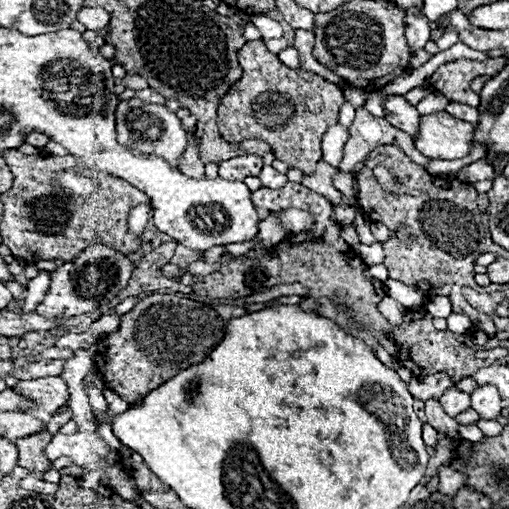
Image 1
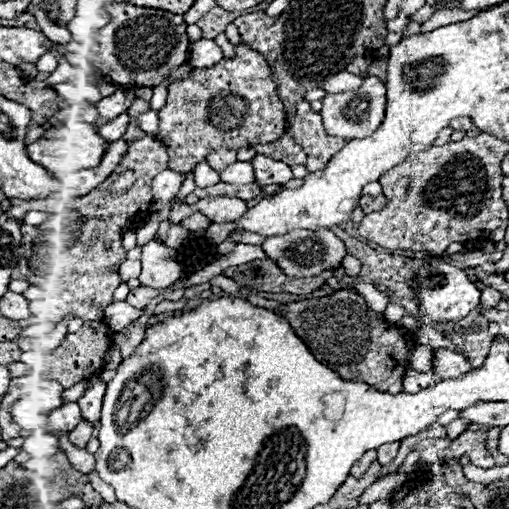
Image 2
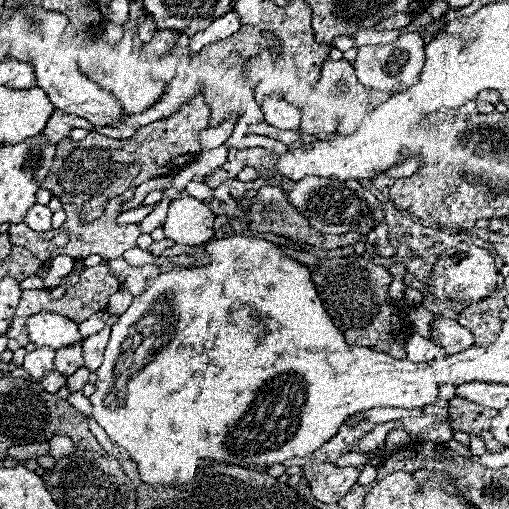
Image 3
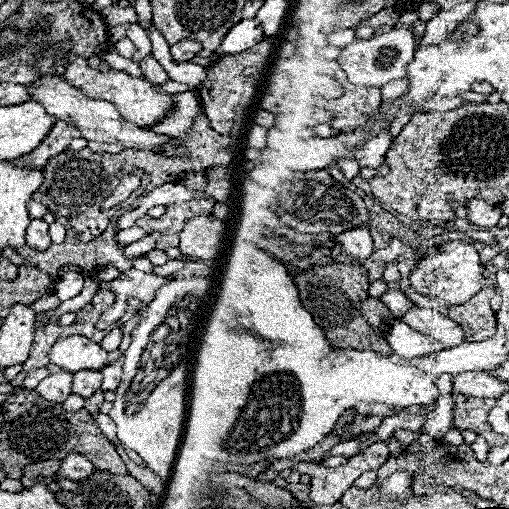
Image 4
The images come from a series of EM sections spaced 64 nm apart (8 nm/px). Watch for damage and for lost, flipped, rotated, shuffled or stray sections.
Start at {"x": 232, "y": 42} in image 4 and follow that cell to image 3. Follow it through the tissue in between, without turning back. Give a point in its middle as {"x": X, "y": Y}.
{"x": 225, "y": 27}

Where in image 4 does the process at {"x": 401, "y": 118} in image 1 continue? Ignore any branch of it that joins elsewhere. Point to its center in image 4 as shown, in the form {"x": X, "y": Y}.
{"x": 182, "y": 53}

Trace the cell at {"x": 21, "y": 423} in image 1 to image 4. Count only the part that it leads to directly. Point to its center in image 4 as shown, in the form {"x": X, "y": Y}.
{"x": 479, "y": 385}

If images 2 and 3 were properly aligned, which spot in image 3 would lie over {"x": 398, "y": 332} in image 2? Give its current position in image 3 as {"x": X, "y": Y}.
{"x": 414, "y": 299}

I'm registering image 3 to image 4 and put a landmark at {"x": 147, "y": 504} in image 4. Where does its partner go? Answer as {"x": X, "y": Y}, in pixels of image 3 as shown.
{"x": 126, "y": 493}

